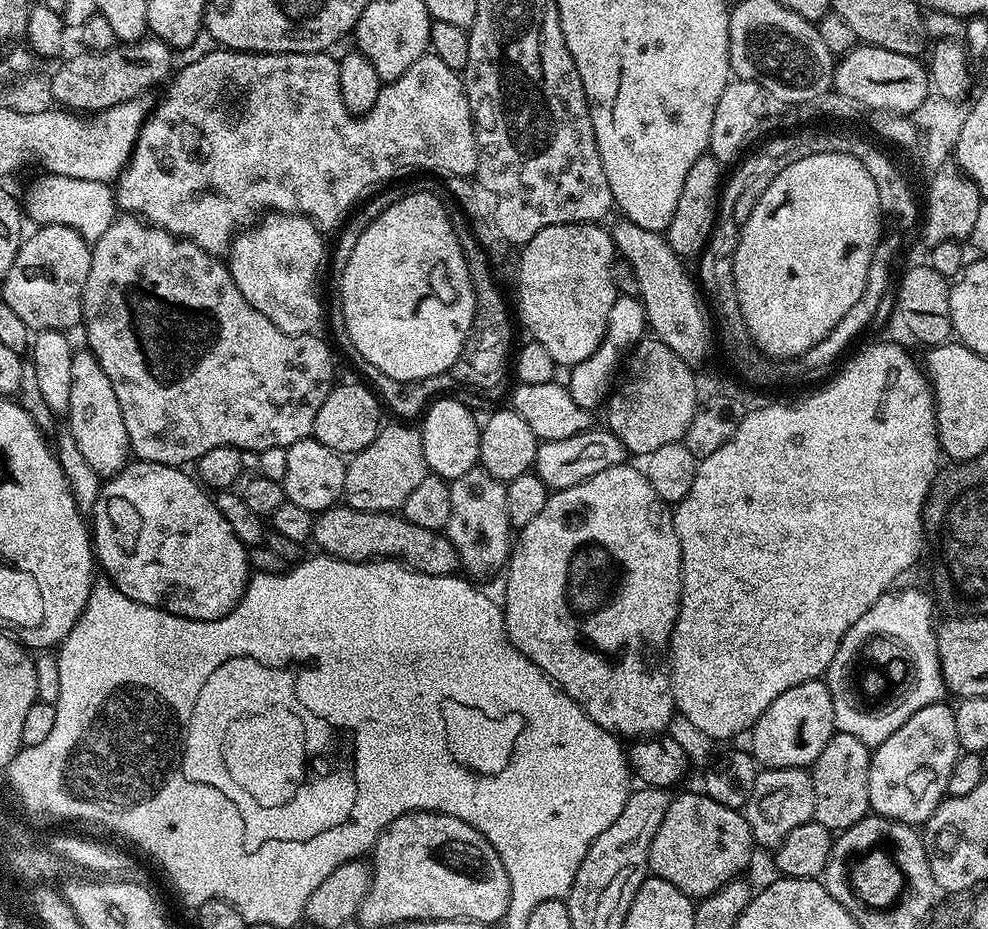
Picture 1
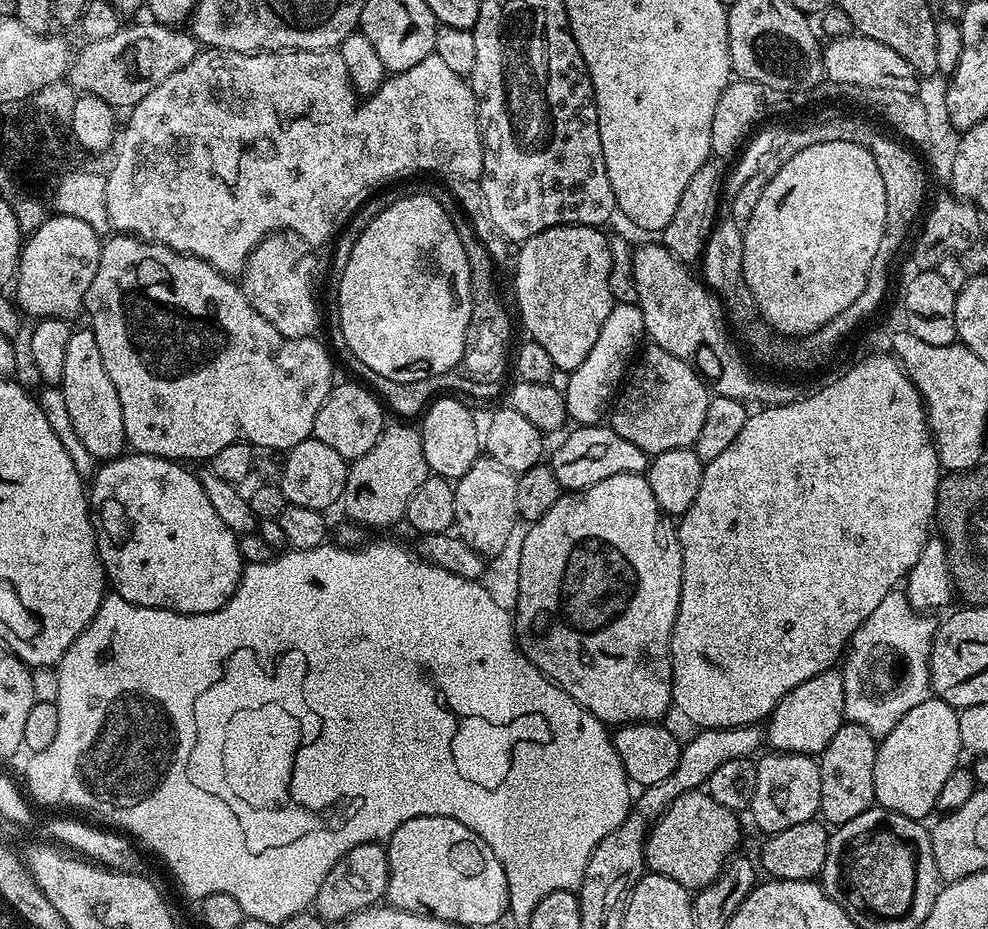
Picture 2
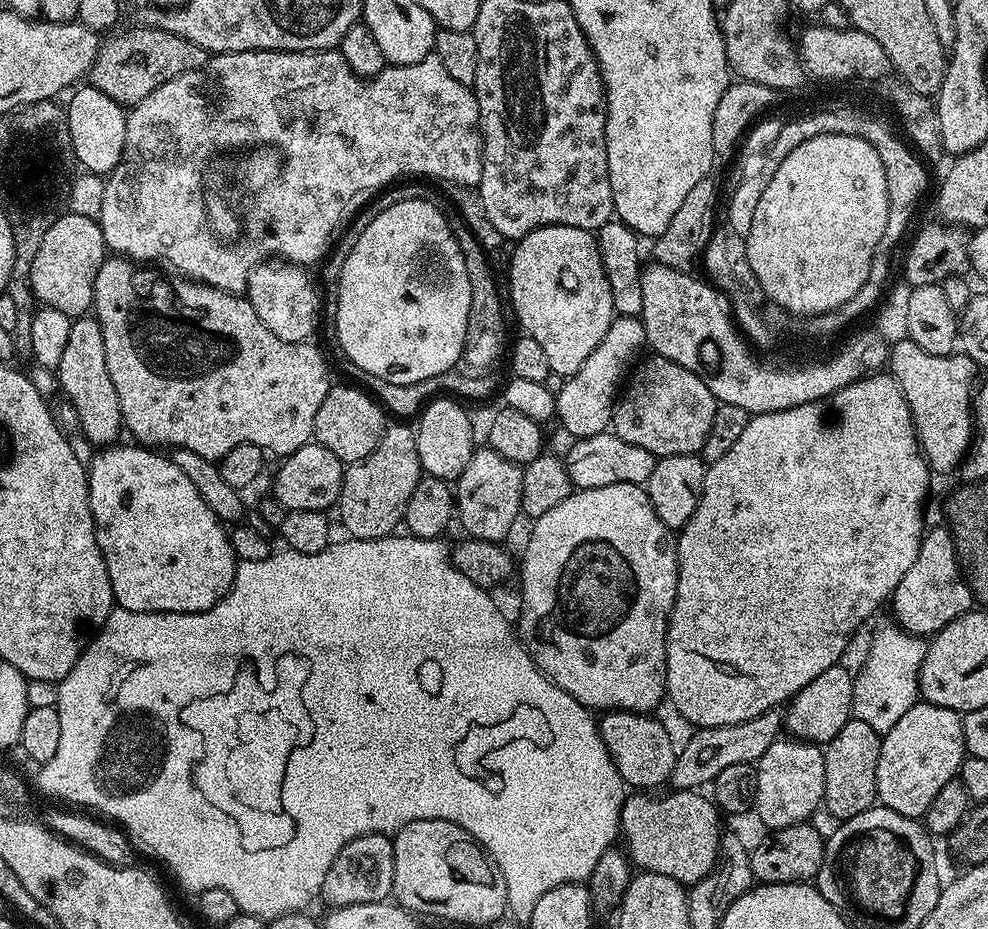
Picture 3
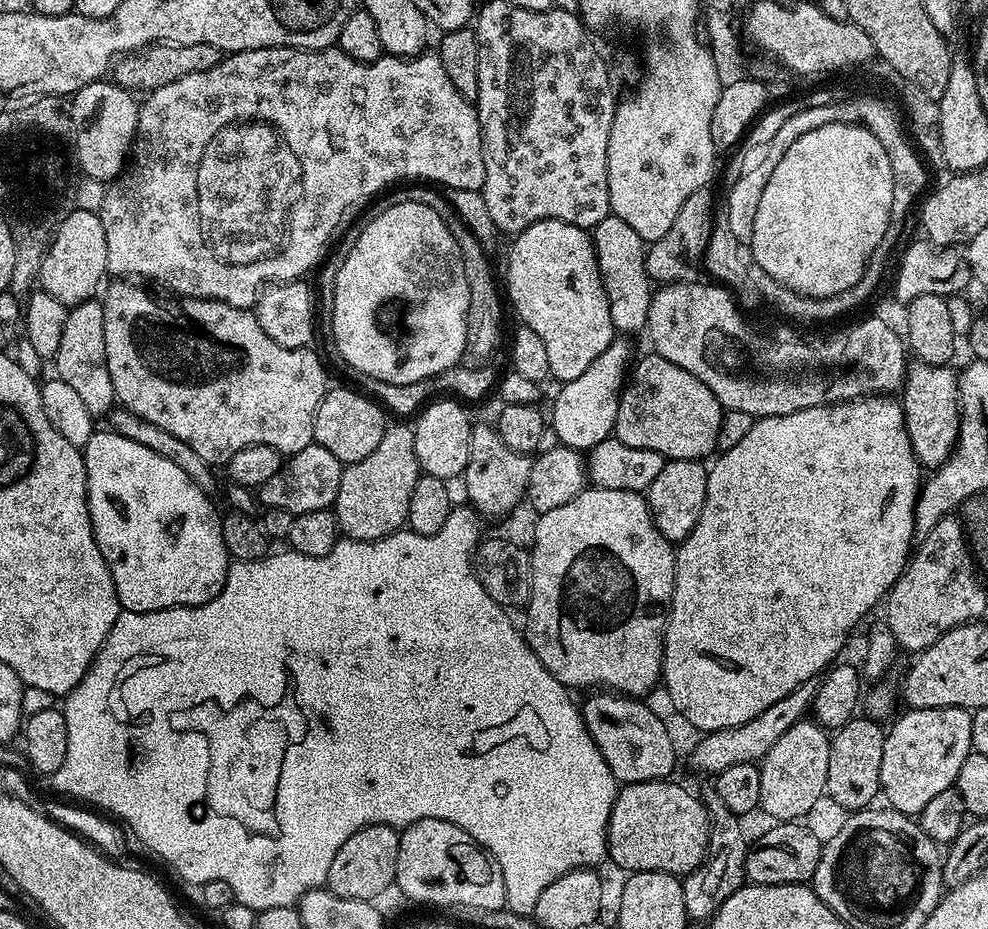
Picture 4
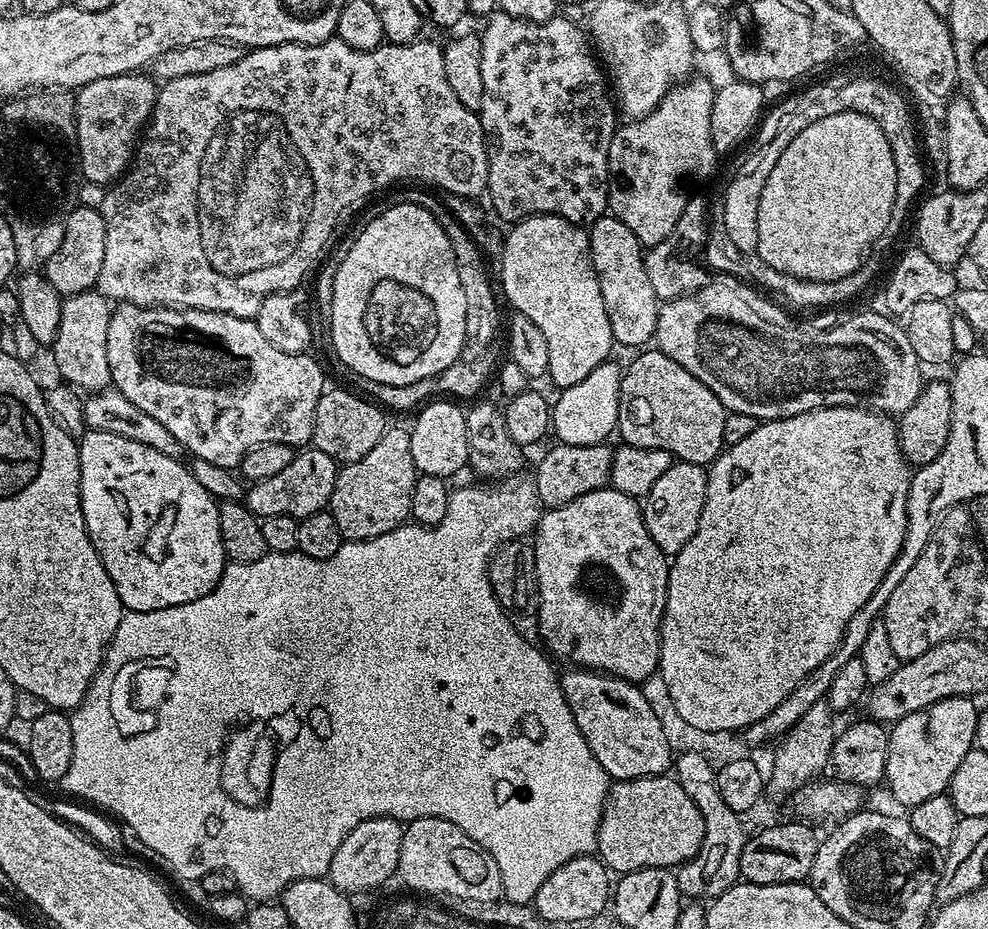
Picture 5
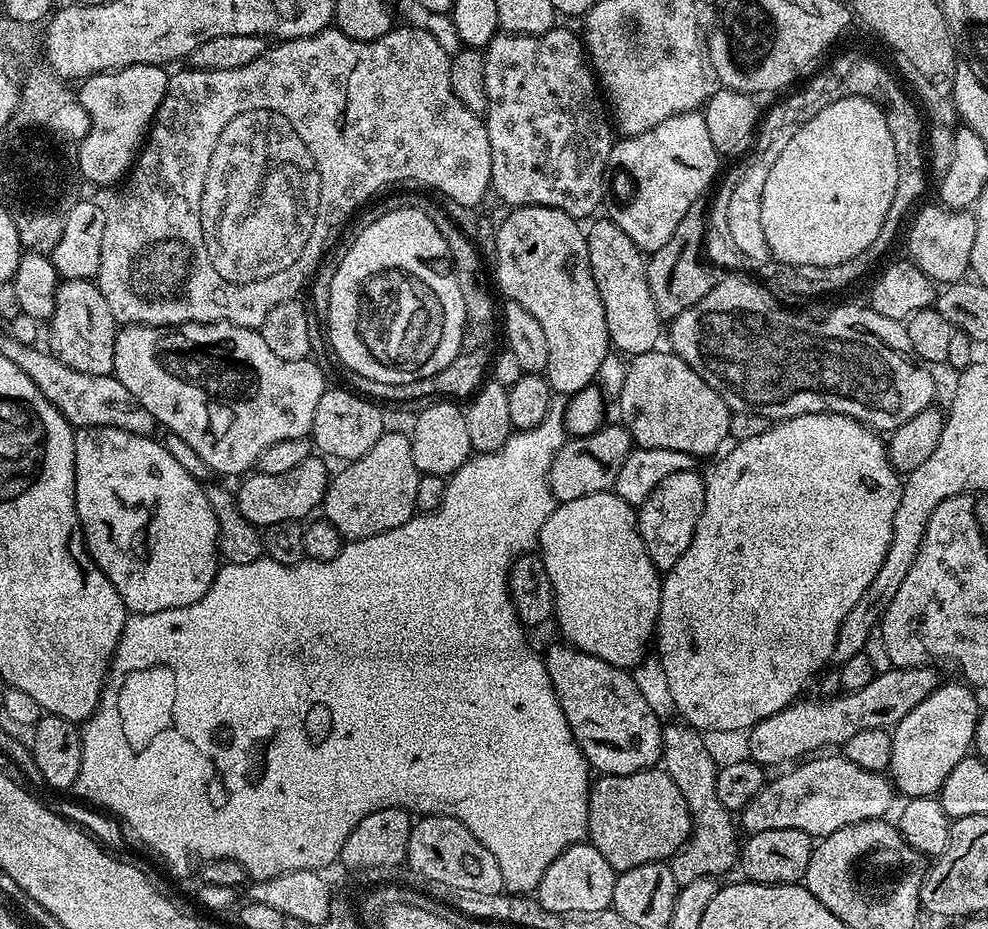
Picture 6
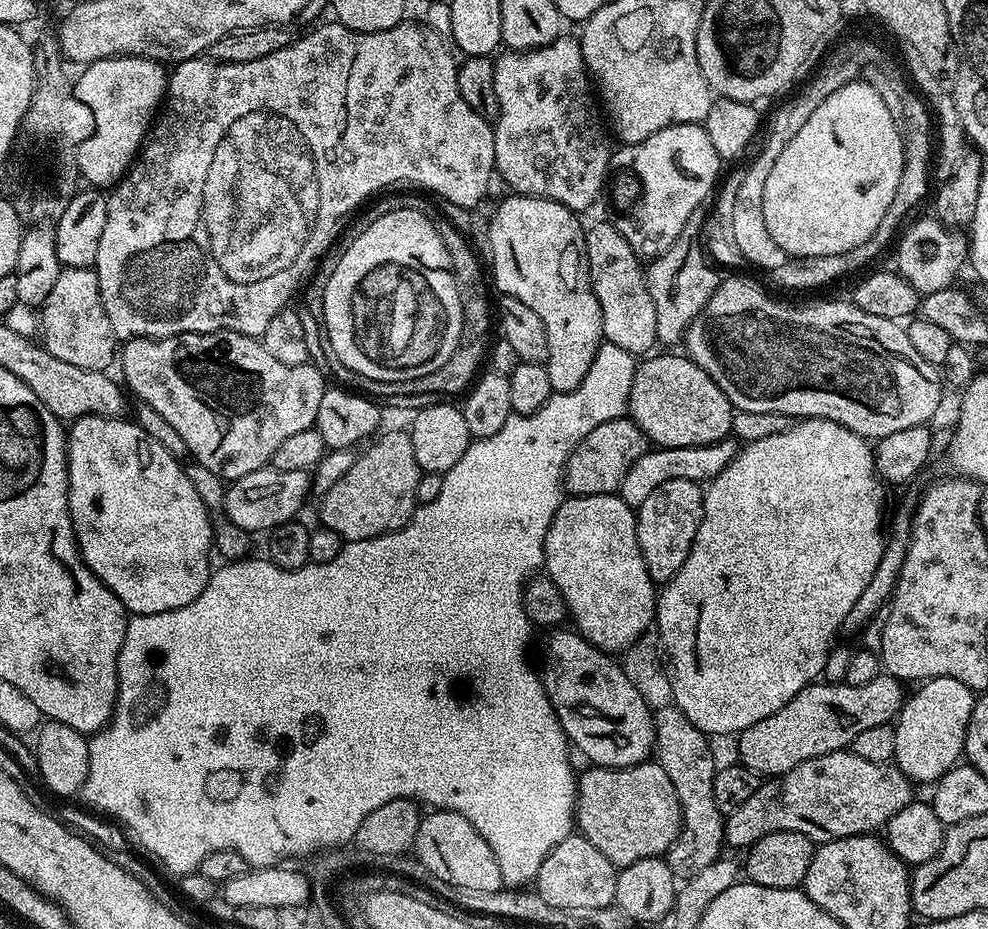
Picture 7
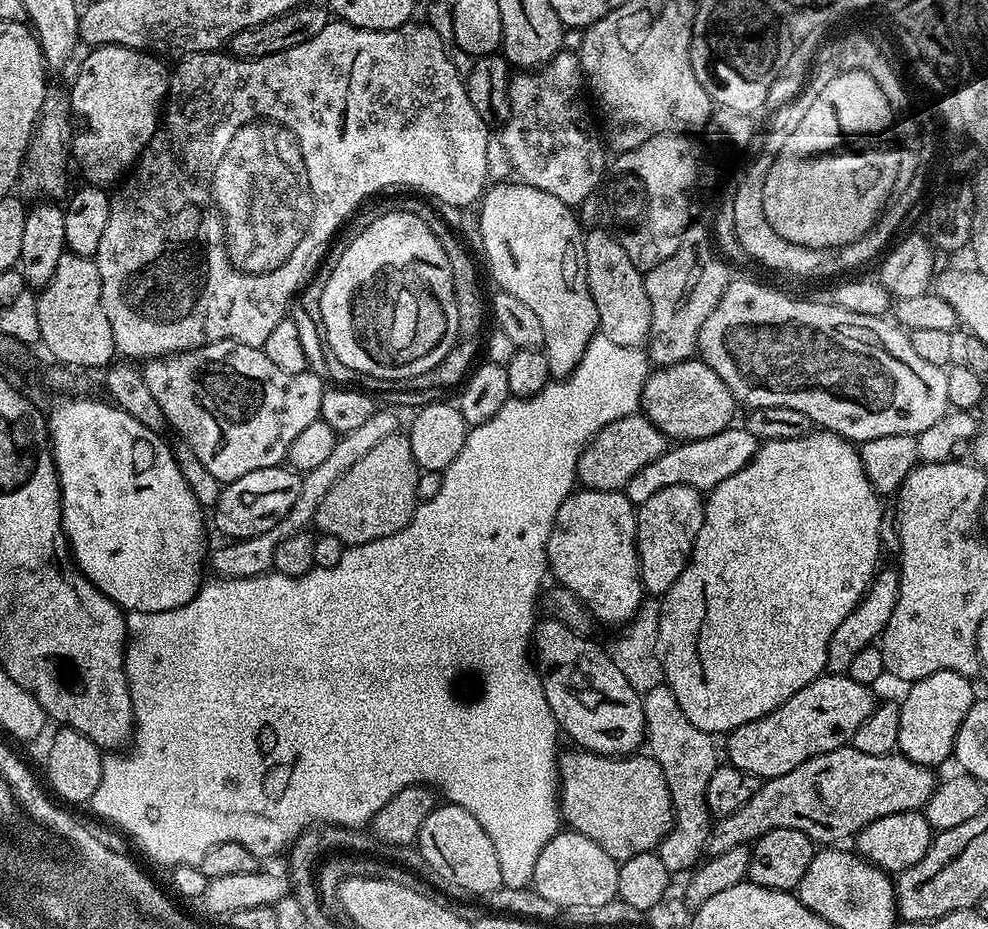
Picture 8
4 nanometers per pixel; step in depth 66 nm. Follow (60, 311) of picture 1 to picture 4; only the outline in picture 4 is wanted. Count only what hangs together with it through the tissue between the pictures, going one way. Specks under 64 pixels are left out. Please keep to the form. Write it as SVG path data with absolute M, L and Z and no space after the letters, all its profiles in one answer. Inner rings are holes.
M73 210L60 224L56 237L48 247L48 253L44 255L38 277L39 287L58 298L58 302L65 306L81 304L97 295L101 287L100 279L106 276L107 272L106 230L102 230L99 215L95 212Z

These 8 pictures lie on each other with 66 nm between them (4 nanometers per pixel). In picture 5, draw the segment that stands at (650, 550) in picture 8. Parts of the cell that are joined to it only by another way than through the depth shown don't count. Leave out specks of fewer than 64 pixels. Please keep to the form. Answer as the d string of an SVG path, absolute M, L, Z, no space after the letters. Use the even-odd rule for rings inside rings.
M673 462L670 470L650 486L648 495L643 497L642 511L644 525L654 538L654 542L664 551L665 556L672 558L694 538L698 530L698 518L702 518L702 506L706 502L708 474L703 464L686 464Z

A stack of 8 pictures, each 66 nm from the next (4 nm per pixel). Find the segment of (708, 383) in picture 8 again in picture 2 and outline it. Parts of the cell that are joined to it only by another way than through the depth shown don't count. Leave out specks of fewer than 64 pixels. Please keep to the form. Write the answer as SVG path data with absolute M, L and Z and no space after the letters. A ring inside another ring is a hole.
M648 347L639 353L638 359L631 365L611 405L610 427L622 434L626 442L634 442L638 450L649 454L692 448L706 418L709 385L689 361L678 358L670 350Z

